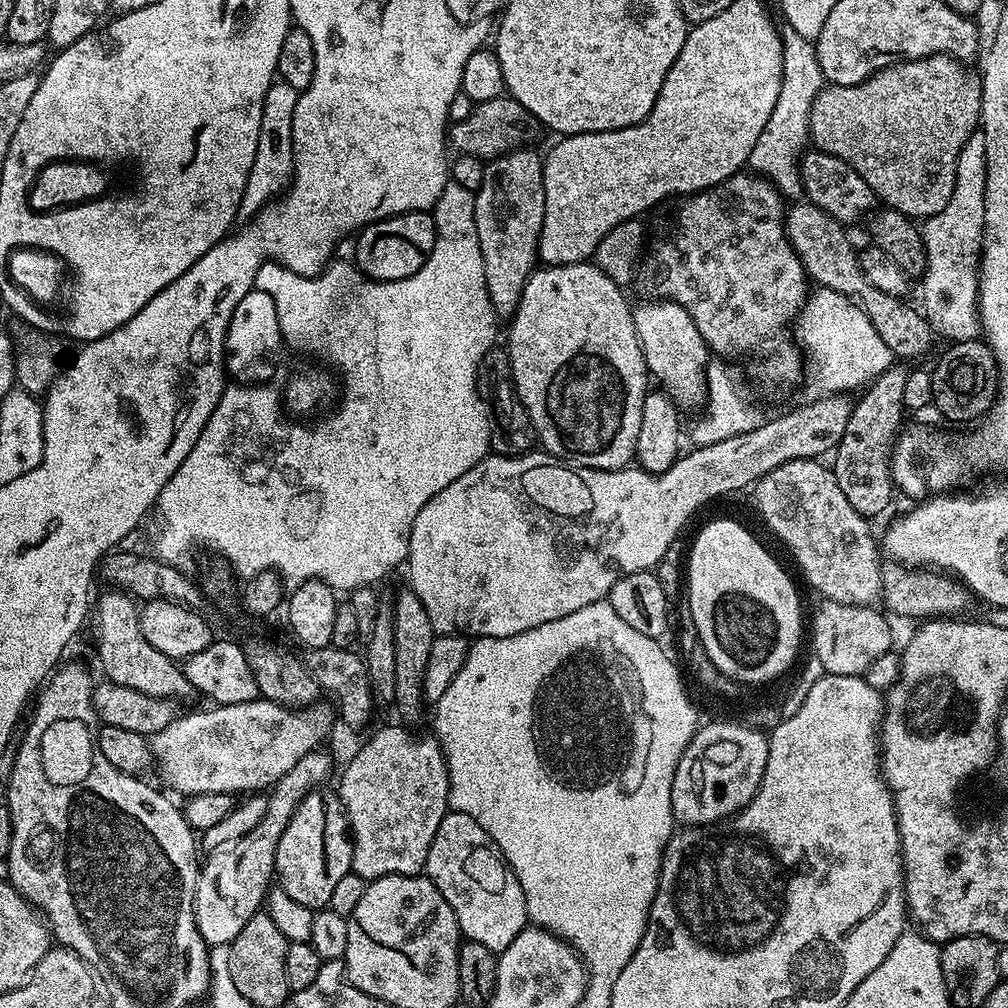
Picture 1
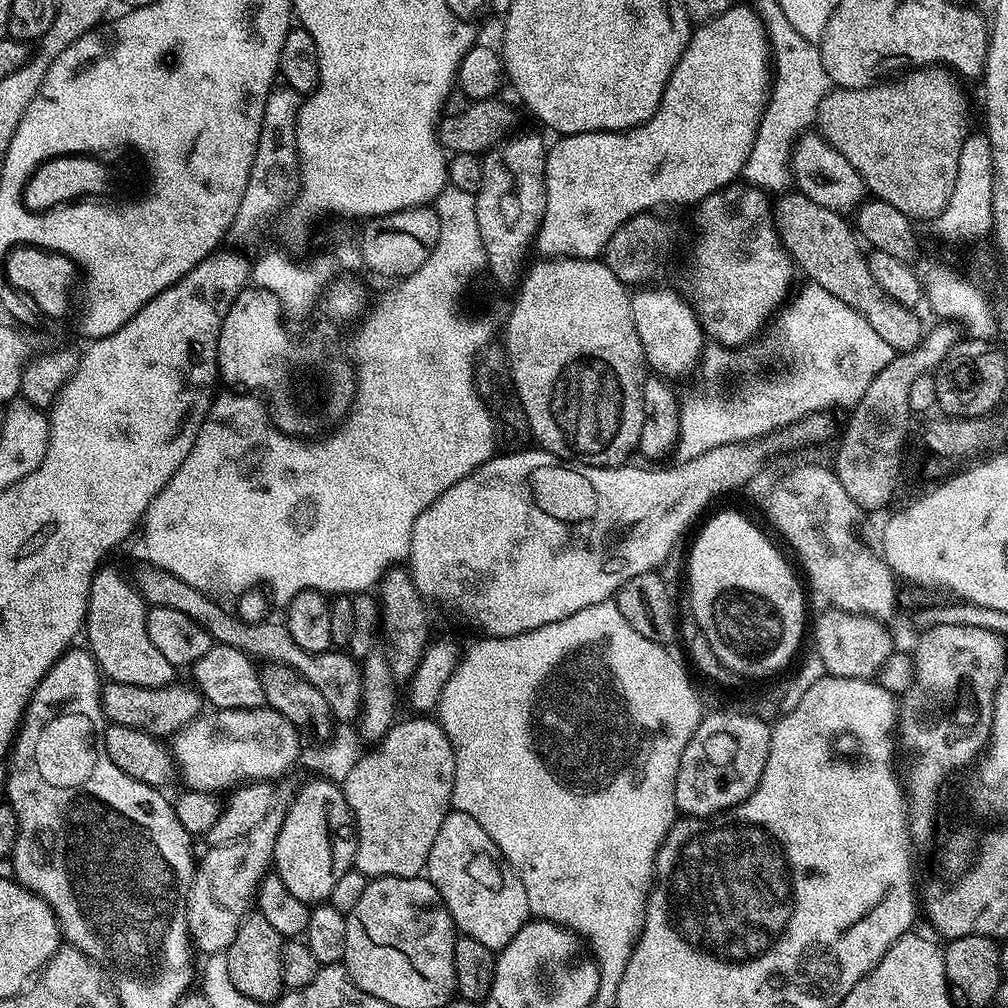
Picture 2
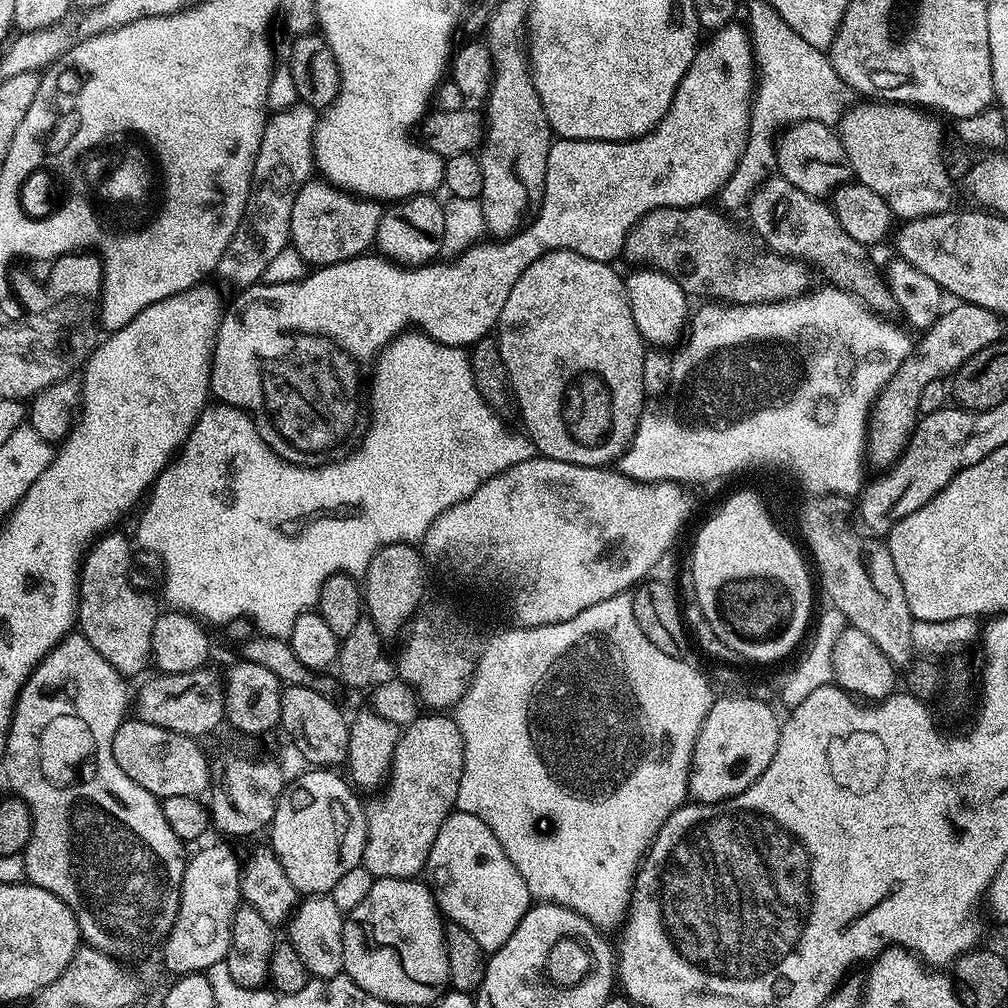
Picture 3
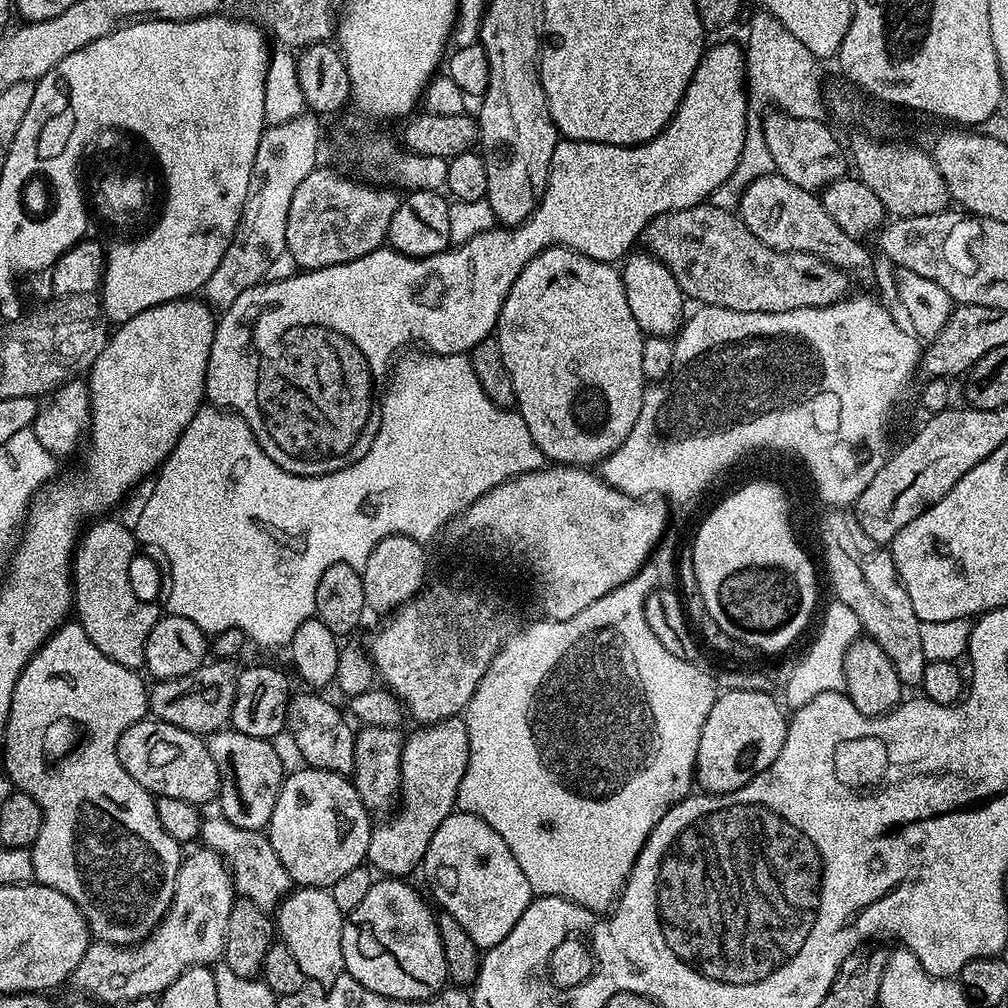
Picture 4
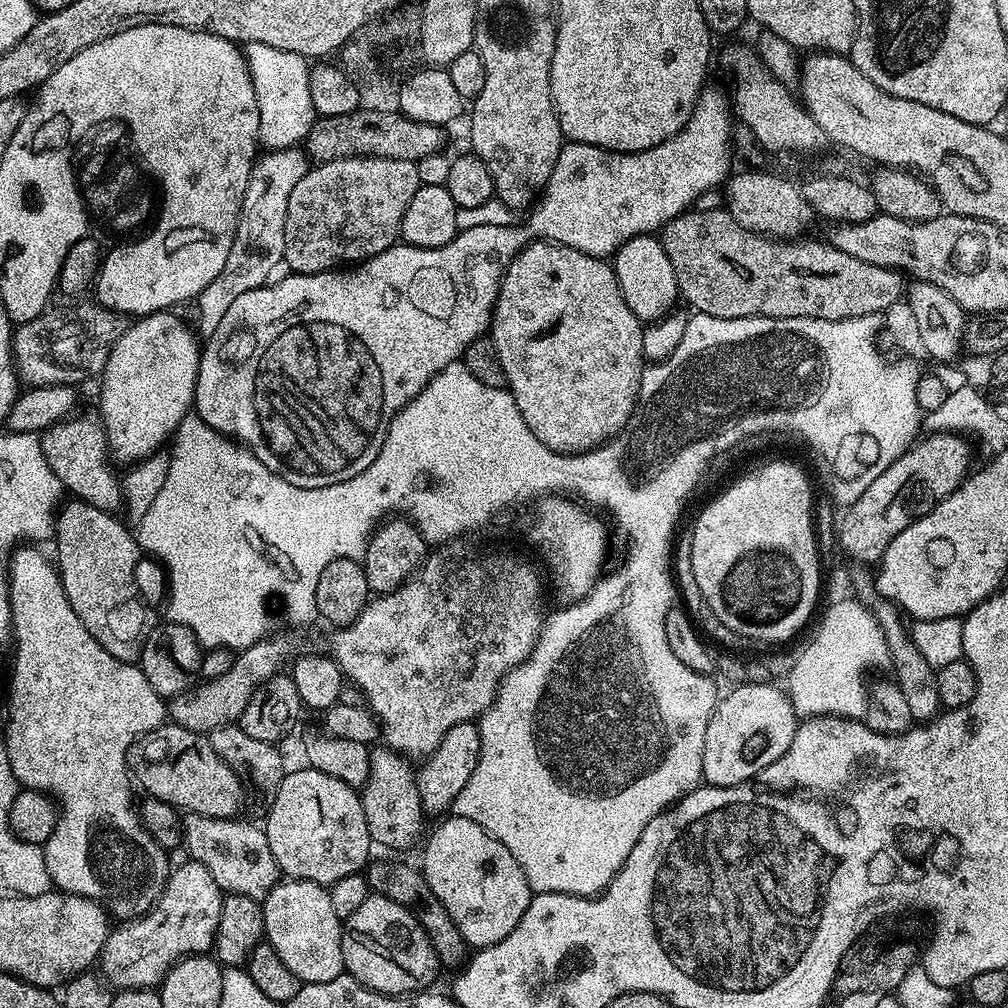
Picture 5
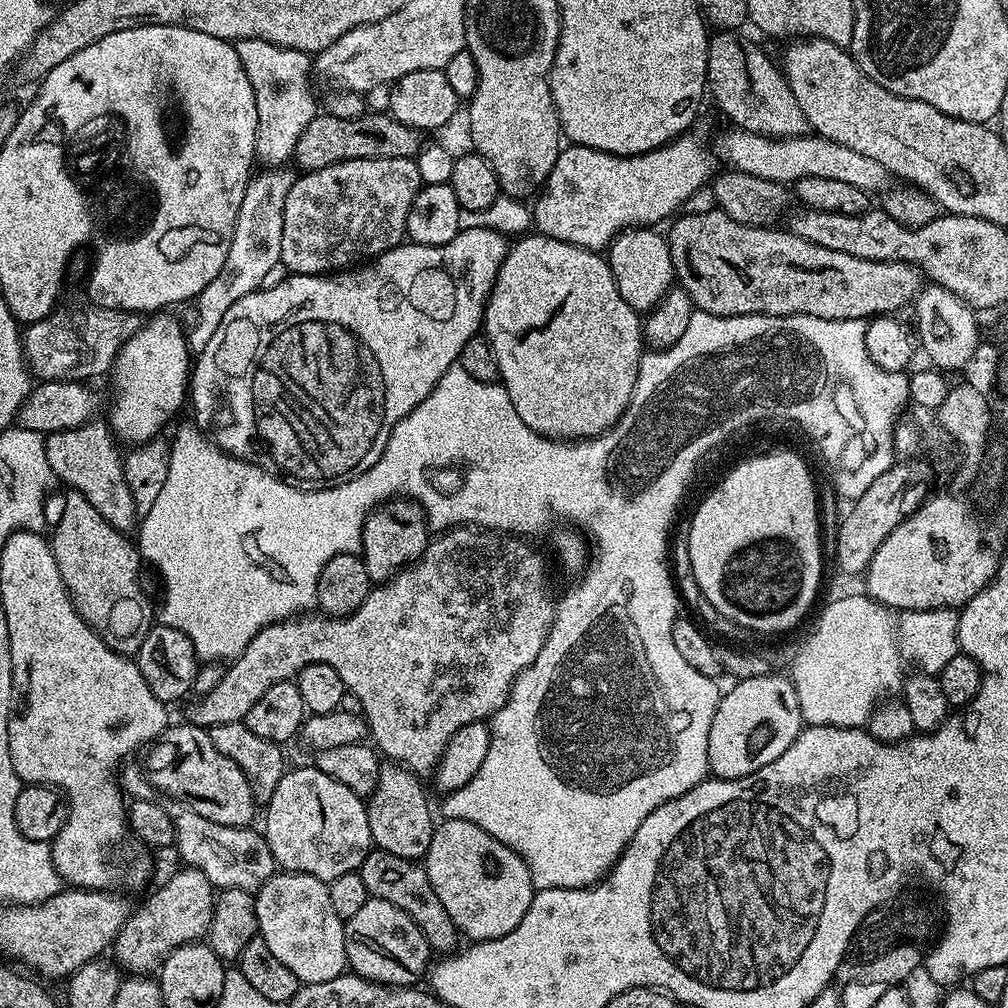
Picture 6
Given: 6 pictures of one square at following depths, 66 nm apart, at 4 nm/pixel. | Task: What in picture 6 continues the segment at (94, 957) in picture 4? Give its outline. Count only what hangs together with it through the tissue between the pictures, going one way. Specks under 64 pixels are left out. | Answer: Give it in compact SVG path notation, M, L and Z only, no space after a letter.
M187 866L181 867L181 872L176 872L172 877L169 878L168 881L164 884L164 889L161 890L160 893L157 894L156 897L153 898L152 902L148 906L148 910L141 914L140 917L137 918L136 921L133 919L131 922L125 923L124 927L121 928L120 933L117 934L114 941L114 953L116 952L116 960L115 963L119 965L121 969L125 973L128 971L128 974L152 974L159 969L160 965L164 963L164 960L172 953L173 948L181 948L184 944L194 944L200 941L203 941L205 937L208 935L208 927L210 926L210 922L212 921L212 905L214 903L214 889L212 884L206 878L206 874L202 874L199 872L197 868L190 868Z

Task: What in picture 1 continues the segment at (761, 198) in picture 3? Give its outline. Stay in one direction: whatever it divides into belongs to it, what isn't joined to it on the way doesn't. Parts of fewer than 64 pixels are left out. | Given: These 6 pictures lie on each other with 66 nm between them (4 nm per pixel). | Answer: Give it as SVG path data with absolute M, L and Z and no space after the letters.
M807 200L793 203L785 213L785 232L792 248L803 262L809 279L819 287L834 290L849 299L855 300L871 320L875 332L886 346L890 347L893 357L918 358L930 348L934 333L923 313L908 306L901 297L888 295L871 286L861 272L857 249L854 250L846 232L847 229L832 215L826 214Z

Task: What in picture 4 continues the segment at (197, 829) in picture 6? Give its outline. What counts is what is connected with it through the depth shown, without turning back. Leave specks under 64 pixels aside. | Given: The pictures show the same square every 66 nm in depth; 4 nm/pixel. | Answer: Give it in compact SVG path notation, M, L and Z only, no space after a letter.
M205 819L201 823L199 839L203 847L224 857L228 871L232 873L232 886L236 889L237 897L254 902L254 906L258 906L263 912L275 913L294 888L290 874L286 874L286 866L282 866L282 858L274 854L274 846L263 831L242 830L228 820L215 819Z

